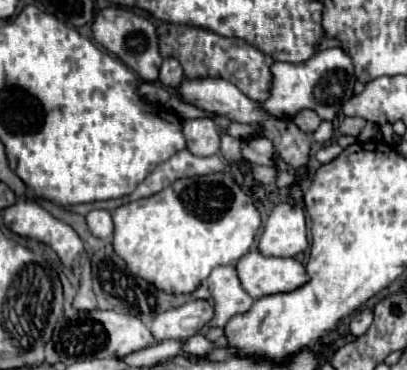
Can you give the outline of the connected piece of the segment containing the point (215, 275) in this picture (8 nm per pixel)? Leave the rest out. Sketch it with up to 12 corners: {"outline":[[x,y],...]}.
{"outline":[[215,267],[207,285],[215,309],[209,327],[225,327],[253,297],[235,267]]}

